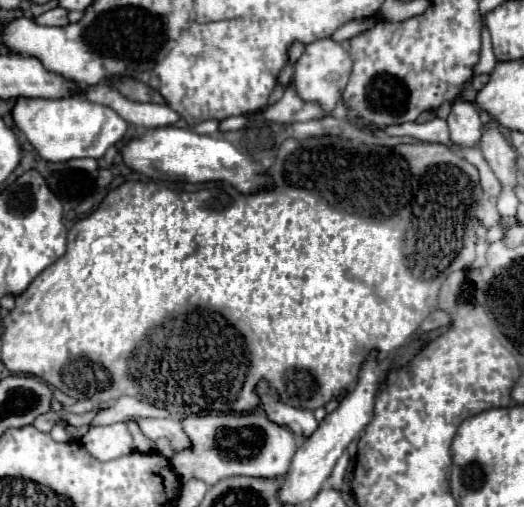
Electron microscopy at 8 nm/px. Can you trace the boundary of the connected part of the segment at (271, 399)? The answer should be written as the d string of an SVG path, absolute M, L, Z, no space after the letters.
M260 381L256 391L262 399L262 409L266 411L270 421L288 427L294 435L302 435L302 437L310 437L310 433L314 433L314 429L318 429L318 421L310 411L302 411L302 409L284 405L278 399L278 395L268 389L266 381Z

